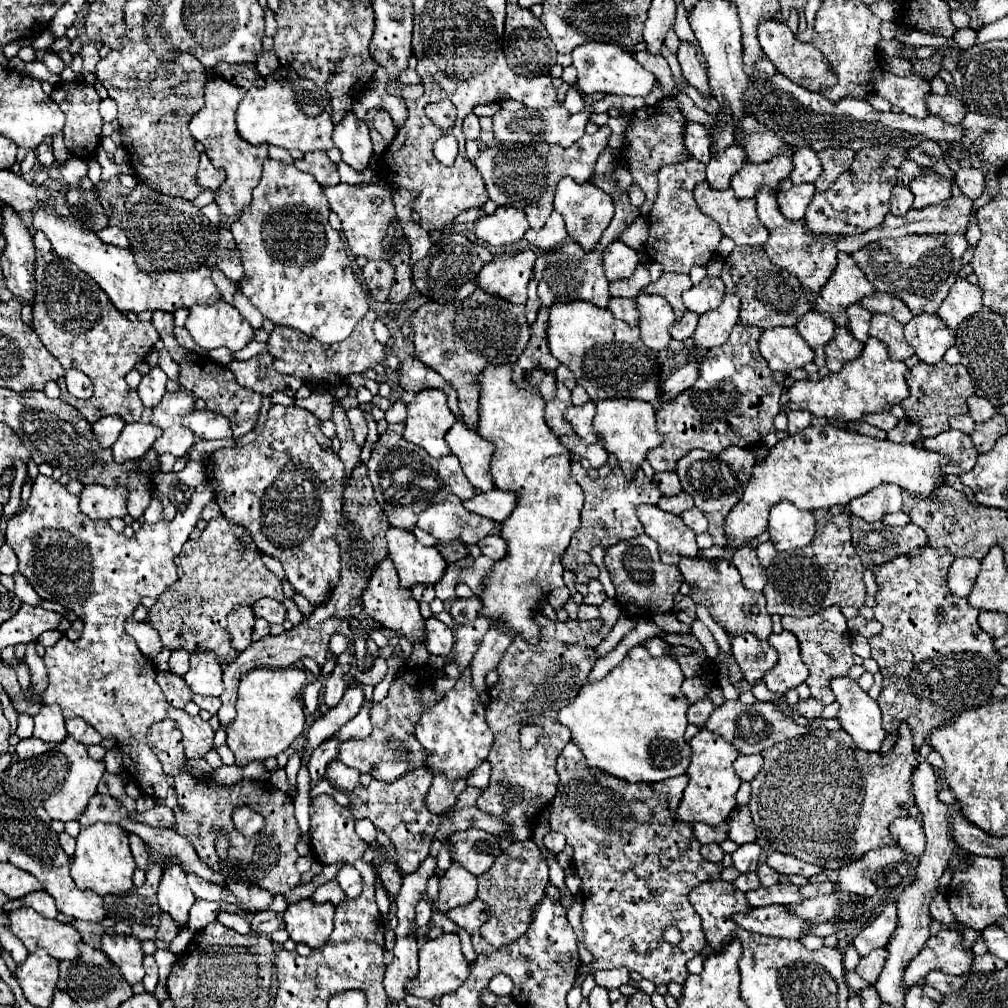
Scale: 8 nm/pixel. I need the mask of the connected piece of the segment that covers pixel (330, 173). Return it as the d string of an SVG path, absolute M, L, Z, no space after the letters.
M325 151L307 152L301 160L295 160L295 166L301 172L309 172L321 186L337 186L339 172L337 166L329 160Z

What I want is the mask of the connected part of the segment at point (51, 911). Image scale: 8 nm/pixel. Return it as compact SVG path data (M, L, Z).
M39 890L39 892L29 892L27 896L23 896L21 900L9 900L3 908L9 912L9 910L15 910L19 906L29 906L29 908L35 908L41 916L45 918L57 918L57 906L55 906L55 900L49 896L49 892L45 890Z

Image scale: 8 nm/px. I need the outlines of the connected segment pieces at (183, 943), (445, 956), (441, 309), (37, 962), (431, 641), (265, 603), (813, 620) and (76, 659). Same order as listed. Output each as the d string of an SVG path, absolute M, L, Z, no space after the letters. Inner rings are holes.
M183 928L177 936L175 936L175 940L173 942L169 942L169 950L173 950L173 954L181 954L185 948L187 948L187 942L193 938L193 934L187 930L187 928Z
M441 934L435 940L427 940L419 950L419 974L413 982L407 984L409 994L429 1000L439 1000L443 994L459 988L471 972L471 962L461 952L461 940L457 934Z
M477 288L469 298L455 300L445 306L437 302L423 304L411 318L415 356L439 372L457 388L463 424L473 428L479 424L479 378L491 366L515 364L529 344L531 326L525 318L525 306L509 304L499 296L489 296Z
M37 950L25 958L23 964L17 964L13 976L19 982L25 998L33 1006L49 1006L55 984L57 984L57 960L47 952Z
M435 616L425 620L425 648L429 650L429 654L439 654L439 656L447 656L453 650L453 630L447 628L441 620L437 620Z
M261 598L253 604L255 616L265 616L269 624L283 624L287 618L287 610L281 602L271 600L271 598Z
M829 606L819 614L807 616L807 618L795 618L795 616L783 616L783 628L793 632L801 646L801 658L805 666L809 668L809 678L805 684L811 688L811 696L819 700L821 704L835 702L835 696L831 692L831 680L837 676L847 676L853 666L853 652L851 652L851 632L847 628L847 618L841 614L839 606Z
M37 476L33 482L31 498L19 516L13 516L7 524L7 544L19 558L19 572L29 580L33 590L49 600L59 602L63 608L73 610L83 622L83 634L79 640L71 641L65 635L51 648L47 648L43 660L49 670L49 686L43 692L43 704L59 704L65 718L81 716L87 720L103 738L115 738L117 746L123 754L123 762L129 774L135 774L135 780L143 794L153 798L167 796L167 774L163 772L161 762L147 746L145 734L153 722L173 718L179 722L185 740L187 758L201 758L213 746L213 730L209 722L199 720L199 716L189 716L185 710L177 710L167 704L161 688L155 682L153 664L141 656L133 638L125 632L123 624L133 614L133 608L139 606L143 596L159 596L165 588L169 588L177 580L175 556L181 552L181 546L189 540L191 528L195 528L201 518L201 510L213 500L213 488L209 482L197 486L193 500L187 510L177 512L171 522L159 520L157 524L143 522L141 530L127 538L121 532L115 532L107 520L91 520L79 510L79 496L73 496L65 490L61 482L55 482L51 476Z

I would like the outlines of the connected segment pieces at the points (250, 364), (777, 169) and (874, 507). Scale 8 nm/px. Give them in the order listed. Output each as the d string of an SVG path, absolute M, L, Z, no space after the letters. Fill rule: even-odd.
M269 354L255 356L251 360L233 360L229 364L229 370L237 376L237 382L243 388L249 388L259 394L283 392L295 398L295 392L303 386L303 380L279 374L273 368L273 356Z
M787 148L773 160L767 160L761 164L753 164L753 162L745 160L743 168L731 178L731 188L733 188L735 196L751 198L751 196L755 196L755 192L761 184L767 184L773 190L779 190L779 182L785 176L789 176L789 172L793 168L791 156L793 156L793 150Z
M881 484L881 488L851 500L849 506L853 516L859 516L867 522L877 522L887 514L901 510L901 490L897 484Z

